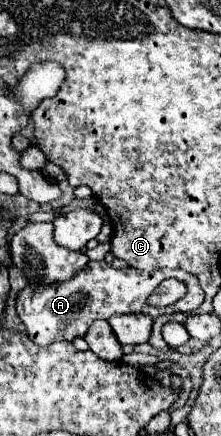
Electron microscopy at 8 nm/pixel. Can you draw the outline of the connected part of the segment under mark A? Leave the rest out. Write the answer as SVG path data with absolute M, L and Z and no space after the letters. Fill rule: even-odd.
M89 261L87 267L83 267L69 281L25 287L17 297L17 311L29 331L29 337L37 345L45 347L45 345L51 345L53 341L61 341L61 339L73 341L77 337L85 337L87 329L97 319L109 319L113 315L125 315L125 313L143 313L143 315L149 315L151 319L157 319L159 315L191 313L201 305L201 301L203 301L203 291L199 287L199 281L193 275L183 273L183 269L159 269L159 271L139 271L131 267L115 269L107 261ZM169 277L185 283L187 287L185 297L163 309L149 307L145 299L157 289L161 281Z

